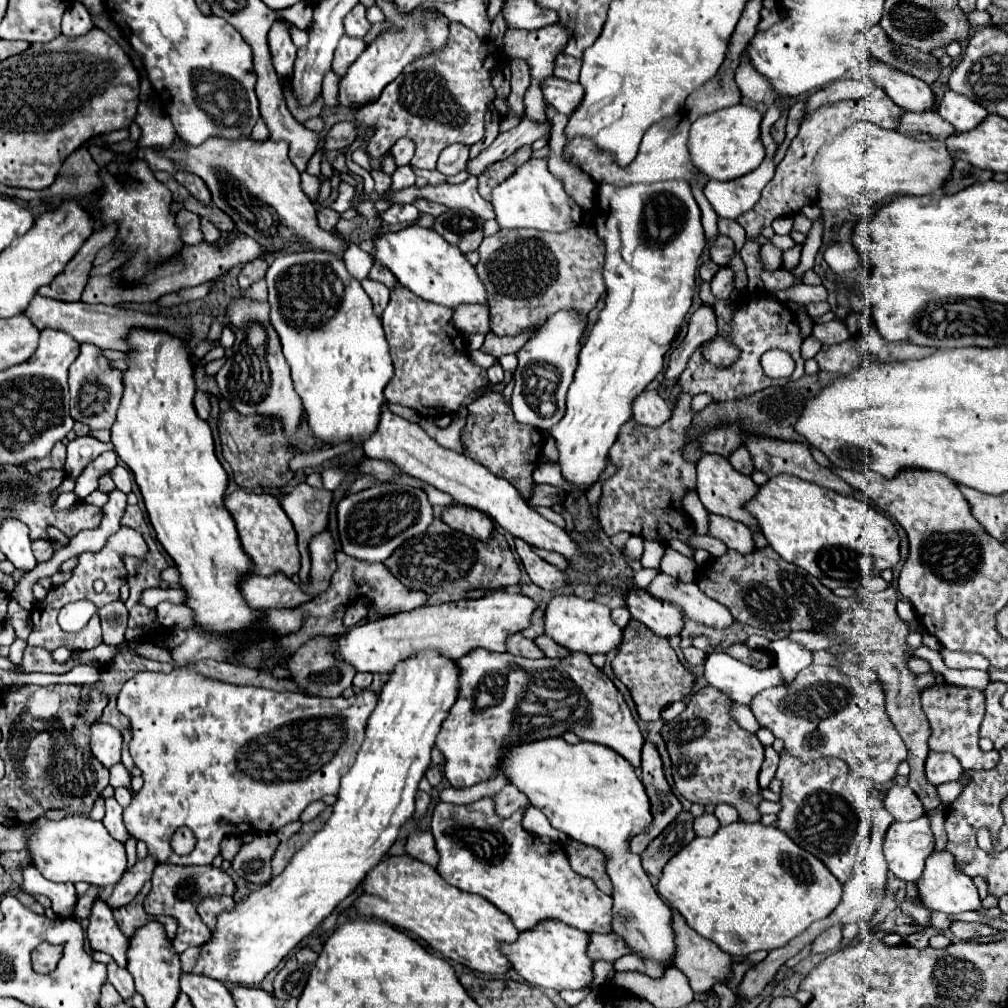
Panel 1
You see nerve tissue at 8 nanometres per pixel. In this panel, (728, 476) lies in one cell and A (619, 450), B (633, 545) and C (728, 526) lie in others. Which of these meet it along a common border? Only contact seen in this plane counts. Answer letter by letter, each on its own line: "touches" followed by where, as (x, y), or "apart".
A: touches (695, 475)
B: apart
C: touches (731, 518)

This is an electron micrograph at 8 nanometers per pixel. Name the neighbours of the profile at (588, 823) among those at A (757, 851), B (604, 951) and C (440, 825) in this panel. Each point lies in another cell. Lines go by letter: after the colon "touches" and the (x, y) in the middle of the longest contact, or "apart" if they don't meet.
A: touches (663, 900)
B: touches (622, 939)
C: touches (611, 913)

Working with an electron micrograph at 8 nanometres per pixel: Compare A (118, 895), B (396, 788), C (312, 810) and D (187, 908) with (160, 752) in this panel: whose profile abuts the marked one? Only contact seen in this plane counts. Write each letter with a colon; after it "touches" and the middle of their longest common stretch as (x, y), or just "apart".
A: touches (153, 856)
B: touches (360, 745)
C: touches (307, 806)
D: touches (184, 864)

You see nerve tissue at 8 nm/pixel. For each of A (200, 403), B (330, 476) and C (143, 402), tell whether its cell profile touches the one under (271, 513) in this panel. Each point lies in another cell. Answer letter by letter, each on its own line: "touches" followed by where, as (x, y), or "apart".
A: apart
B: apart
C: touches (237, 534)

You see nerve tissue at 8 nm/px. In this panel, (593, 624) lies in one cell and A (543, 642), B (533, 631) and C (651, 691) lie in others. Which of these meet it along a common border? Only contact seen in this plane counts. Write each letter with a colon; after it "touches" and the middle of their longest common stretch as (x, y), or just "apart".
A: touches (556, 642)
B: touches (542, 622)
C: touches (622, 637)

